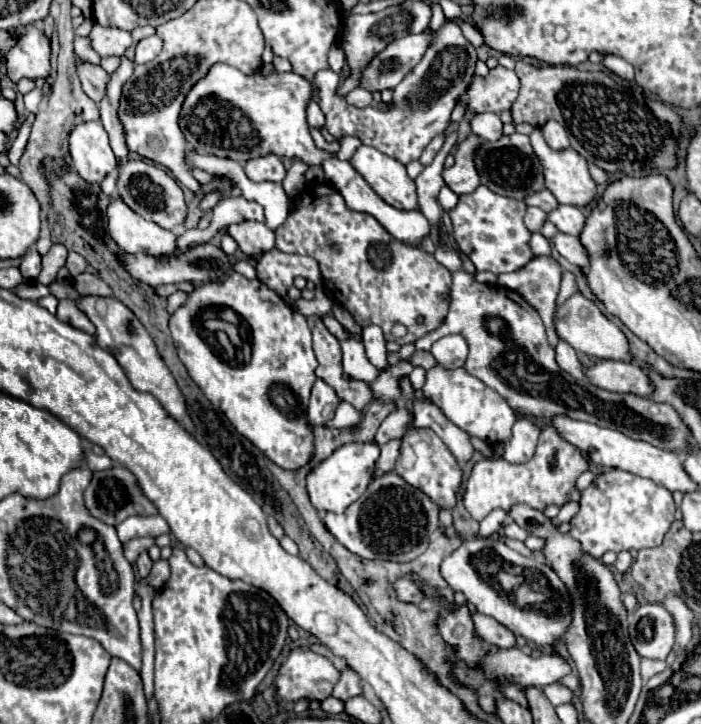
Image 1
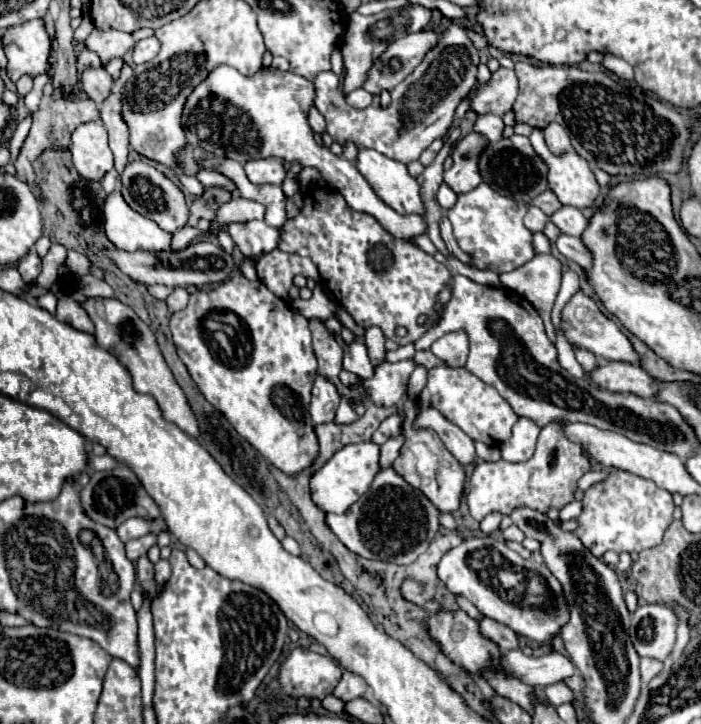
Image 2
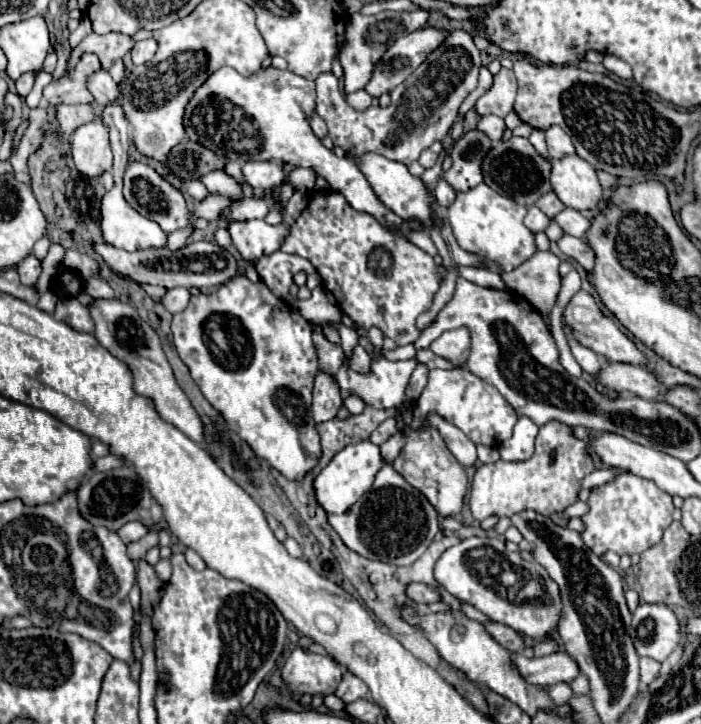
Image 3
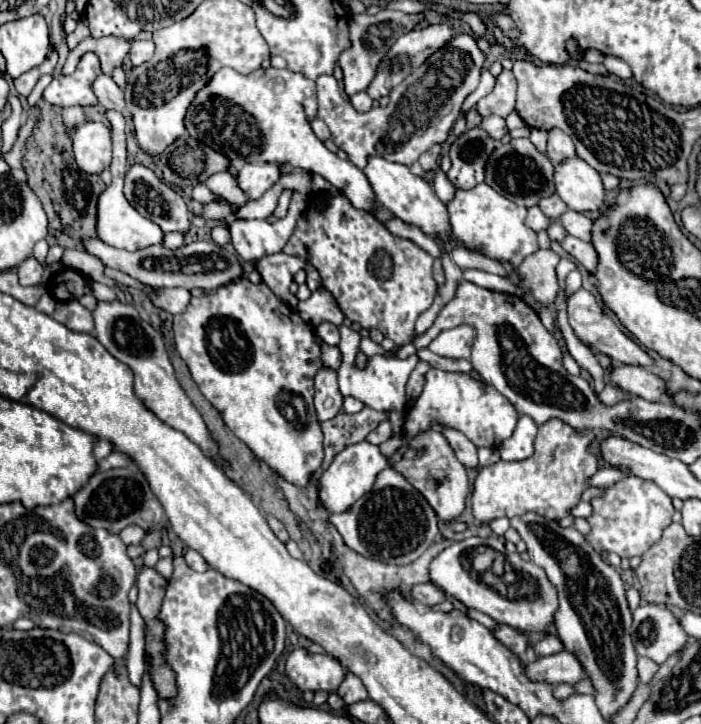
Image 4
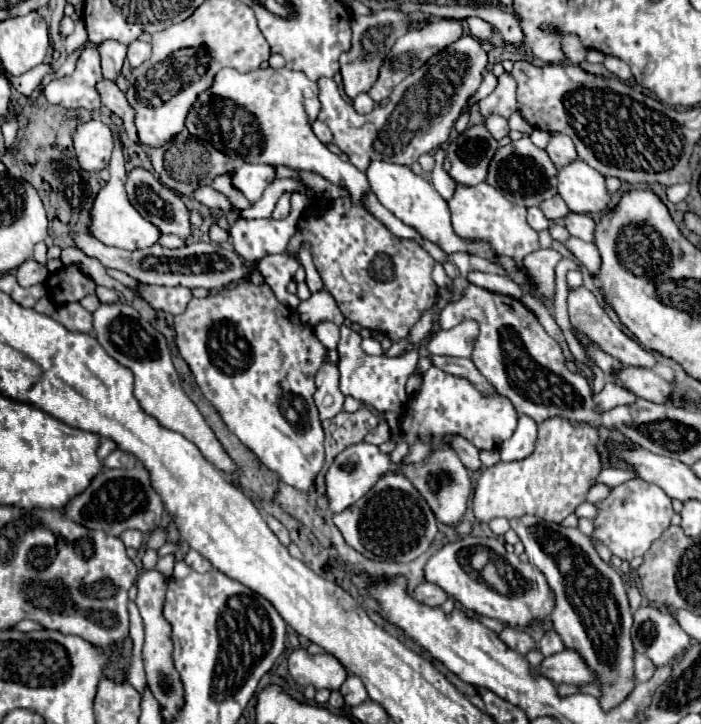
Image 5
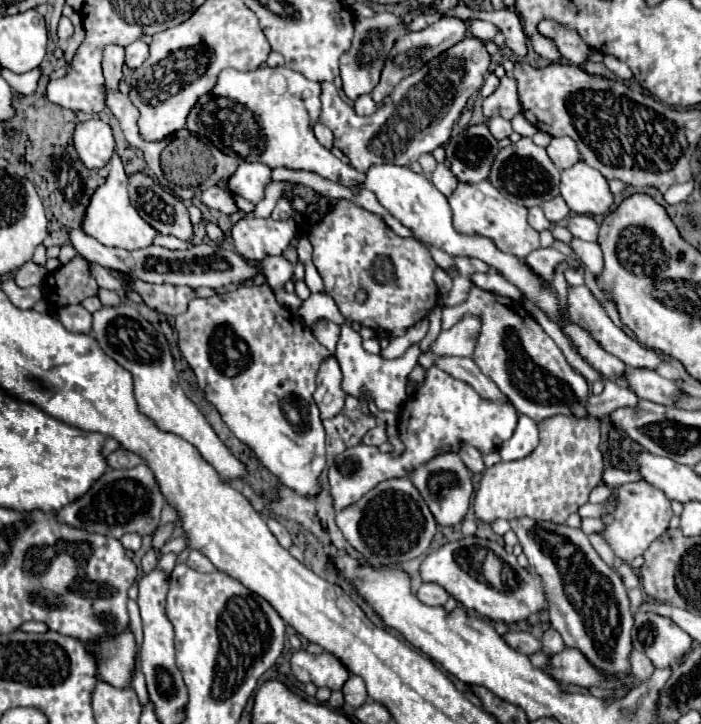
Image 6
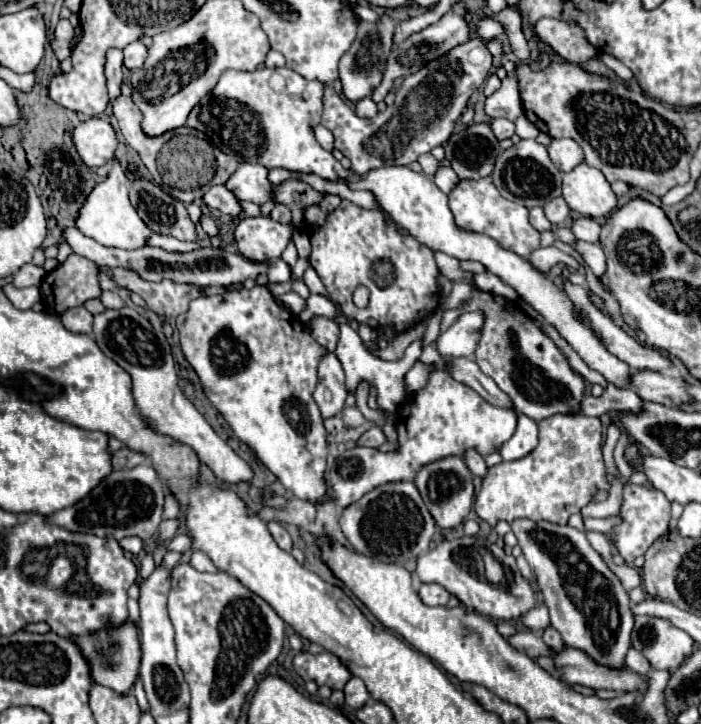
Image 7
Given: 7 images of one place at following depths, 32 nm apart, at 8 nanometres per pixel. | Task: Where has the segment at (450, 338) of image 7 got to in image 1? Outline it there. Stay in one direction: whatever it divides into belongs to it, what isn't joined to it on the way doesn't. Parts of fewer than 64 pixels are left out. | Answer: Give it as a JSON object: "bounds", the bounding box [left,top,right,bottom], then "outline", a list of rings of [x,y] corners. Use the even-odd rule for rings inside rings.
{"bounds":[434,334,468,368],"outline":[[[460,334],[444,336],[434,344],[434,358],[444,368],[464,366],[466,356],[468,356],[468,344],[466,344],[464,336],[460,336]]]}

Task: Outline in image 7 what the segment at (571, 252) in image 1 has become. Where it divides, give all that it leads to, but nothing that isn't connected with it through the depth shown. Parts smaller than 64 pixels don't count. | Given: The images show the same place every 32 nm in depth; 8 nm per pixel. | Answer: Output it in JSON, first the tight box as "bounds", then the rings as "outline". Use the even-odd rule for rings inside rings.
{"bounds":[574,240,606,278],"outline":[[[578,240],[574,248],[598,278],[604,276],[604,272],[606,272],[606,256],[604,256],[604,252],[602,252],[602,248],[598,244],[588,244],[588,242]]]}

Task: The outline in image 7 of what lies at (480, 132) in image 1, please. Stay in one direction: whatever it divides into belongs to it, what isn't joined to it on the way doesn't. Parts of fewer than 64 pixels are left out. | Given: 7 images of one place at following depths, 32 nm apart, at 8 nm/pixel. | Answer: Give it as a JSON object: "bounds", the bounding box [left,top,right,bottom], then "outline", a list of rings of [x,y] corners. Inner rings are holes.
{"bounds":[492,118,514,140],"outline":[[[494,118],[492,120],[492,130],[494,130],[494,136],[498,140],[506,140],[506,138],[512,138],[514,136],[514,122],[506,120],[506,118]]]}

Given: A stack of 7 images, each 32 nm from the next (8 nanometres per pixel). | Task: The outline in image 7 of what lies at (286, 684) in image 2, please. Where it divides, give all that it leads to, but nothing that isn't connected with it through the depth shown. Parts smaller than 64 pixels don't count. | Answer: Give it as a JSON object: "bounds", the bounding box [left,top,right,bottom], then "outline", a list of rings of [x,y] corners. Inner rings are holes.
{"bounds":[294,652,352,690],"outline":[[[300,652],[294,658],[294,670],[304,680],[316,680],[318,686],[326,684],[332,690],[342,690],[346,680],[352,676],[350,670],[332,652],[320,652],[316,656],[310,652]]]}

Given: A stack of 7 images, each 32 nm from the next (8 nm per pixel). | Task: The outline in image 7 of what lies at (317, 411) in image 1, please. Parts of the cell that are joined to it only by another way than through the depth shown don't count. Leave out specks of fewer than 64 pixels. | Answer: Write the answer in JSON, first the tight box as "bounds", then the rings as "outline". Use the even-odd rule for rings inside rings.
{"bounds":[314,352,346,418],"outline":[[[326,352],[318,364],[318,384],[314,390],[314,400],[324,418],[336,416],[344,408],[346,386],[344,386],[344,370],[334,352]]]}

